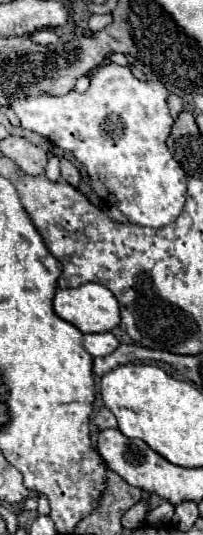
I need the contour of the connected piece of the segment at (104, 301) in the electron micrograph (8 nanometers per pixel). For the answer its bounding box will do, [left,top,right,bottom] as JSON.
[54,283,120,333]

